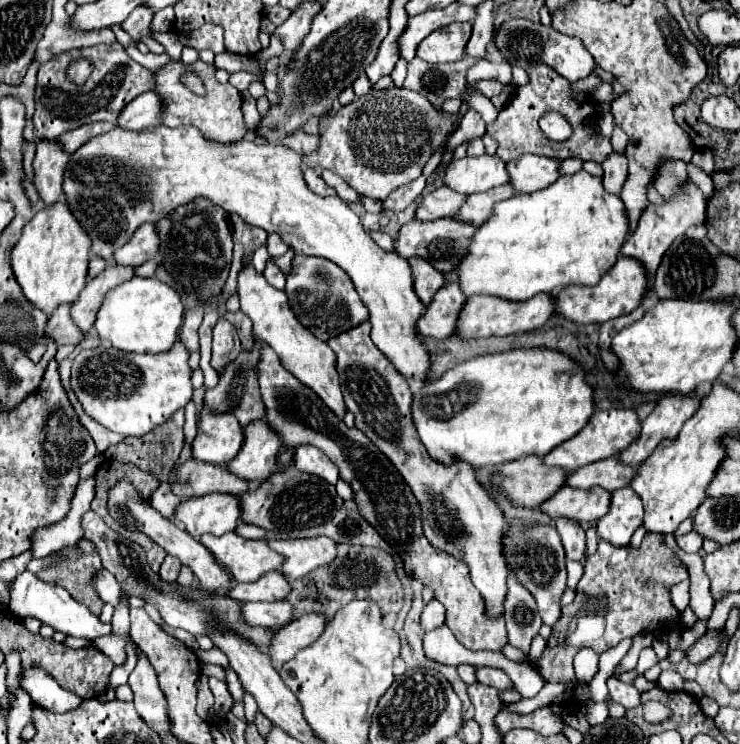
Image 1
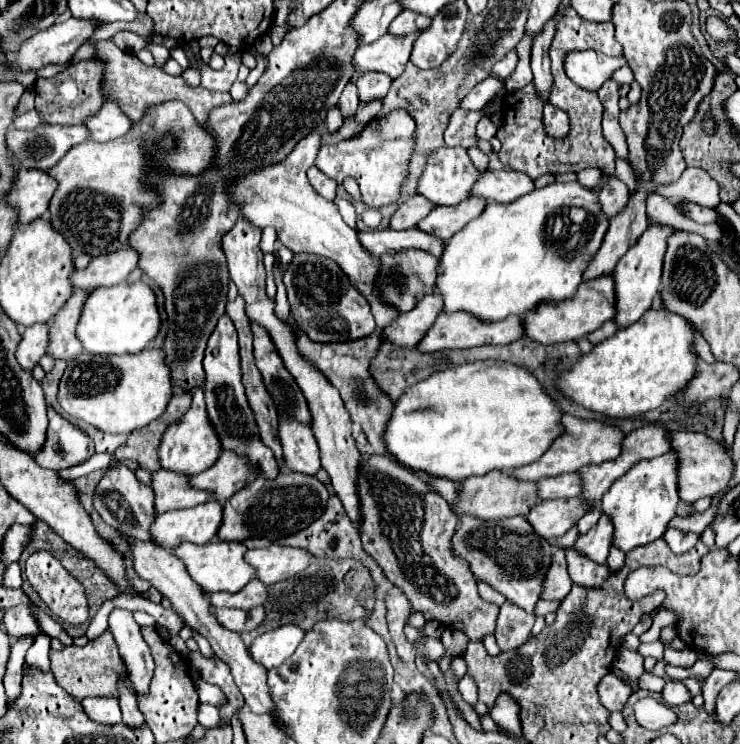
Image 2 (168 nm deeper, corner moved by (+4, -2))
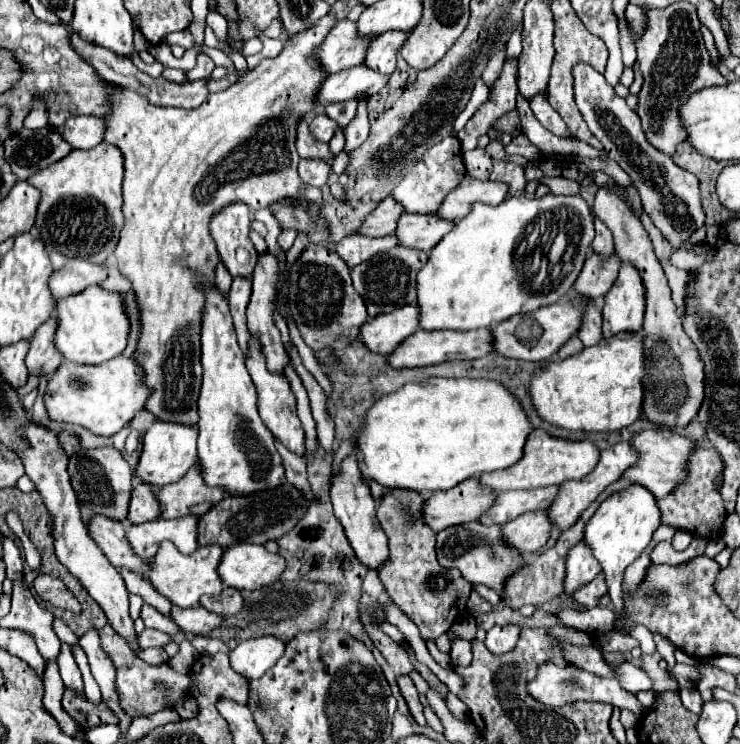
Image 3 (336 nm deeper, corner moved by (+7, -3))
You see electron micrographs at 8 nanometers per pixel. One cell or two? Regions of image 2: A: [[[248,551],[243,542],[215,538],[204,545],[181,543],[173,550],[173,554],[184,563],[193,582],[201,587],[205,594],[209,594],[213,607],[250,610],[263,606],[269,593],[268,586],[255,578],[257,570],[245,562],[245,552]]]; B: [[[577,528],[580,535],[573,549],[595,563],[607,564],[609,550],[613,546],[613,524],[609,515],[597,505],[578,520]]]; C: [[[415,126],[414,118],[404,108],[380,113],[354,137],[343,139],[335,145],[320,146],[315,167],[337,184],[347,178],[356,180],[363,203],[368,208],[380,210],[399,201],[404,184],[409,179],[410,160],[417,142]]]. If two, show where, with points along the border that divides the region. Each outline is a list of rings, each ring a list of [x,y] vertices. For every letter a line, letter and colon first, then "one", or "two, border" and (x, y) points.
A: two, border (254, 578), (250, 579), (235, 592), (218, 590), (209, 594)
B: two, border (601, 511), (596, 522), (584, 534), (580, 535)
C: one

